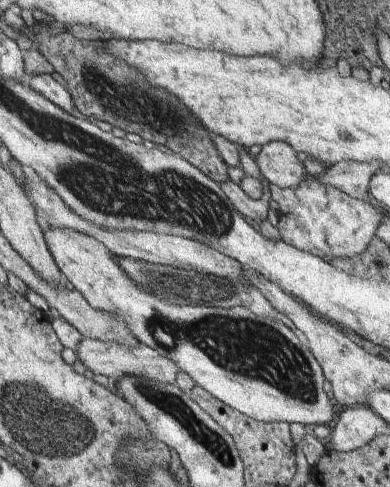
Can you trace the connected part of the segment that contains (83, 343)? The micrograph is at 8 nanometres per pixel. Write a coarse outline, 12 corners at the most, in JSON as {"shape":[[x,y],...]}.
{"shape":[[82,338],[76,354],[112,383],[173,384],[180,368],[145,345]]}

